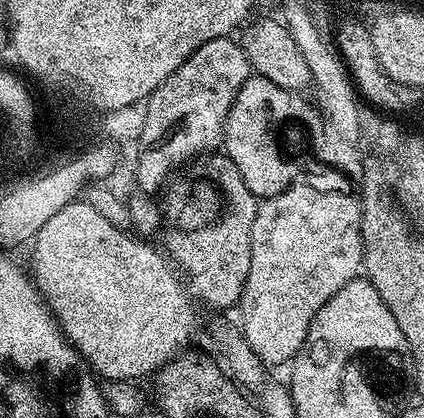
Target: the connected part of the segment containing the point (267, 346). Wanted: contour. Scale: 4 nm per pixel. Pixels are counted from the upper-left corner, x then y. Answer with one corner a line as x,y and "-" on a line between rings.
297,181
257,206
250,273
240,294
238,327
265,365
291,364
304,347
310,321
342,285
362,271
356,203
344,189
319,191

